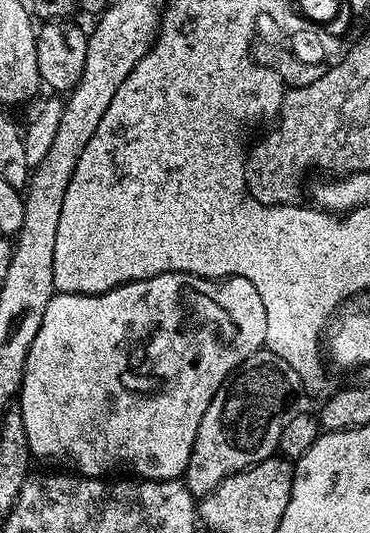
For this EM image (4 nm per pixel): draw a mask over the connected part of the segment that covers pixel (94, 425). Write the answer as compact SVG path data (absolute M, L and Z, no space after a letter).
M169 271L162 273L151 279L132 279L119 287L111 287L104 293L99 295L68 295L65 293L55 293L52 301L48 301L48 309L44 309L44 321L40 321L40 329L36 333L36 337L32 341L32 345L28 349L28 357L26 358L26 368L22 374L22 390L20 392L20 410L24 417L24 433L28 437L28 445L30 446L30 454L35 460L47 459L50 463L59 463L59 468L73 469L79 475L87 477L106 477L109 471L118 471L121 467L127 467L127 472L133 473L140 479L182 479L186 473L188 465L188 457L192 453L192 445L196 441L196 433L200 429L200 421L204 417L204 413L208 409L208 405L212 401L212 397L220 389L220 385L224 380L234 373L239 365L248 357L252 357L256 352L265 348L265 333L267 332L267 314L265 313L264 304L261 301L260 293L256 293L256 285L252 285L252 281L248 281L244 277L236 277L231 279L205 279L199 275L185 275L179 271Z

